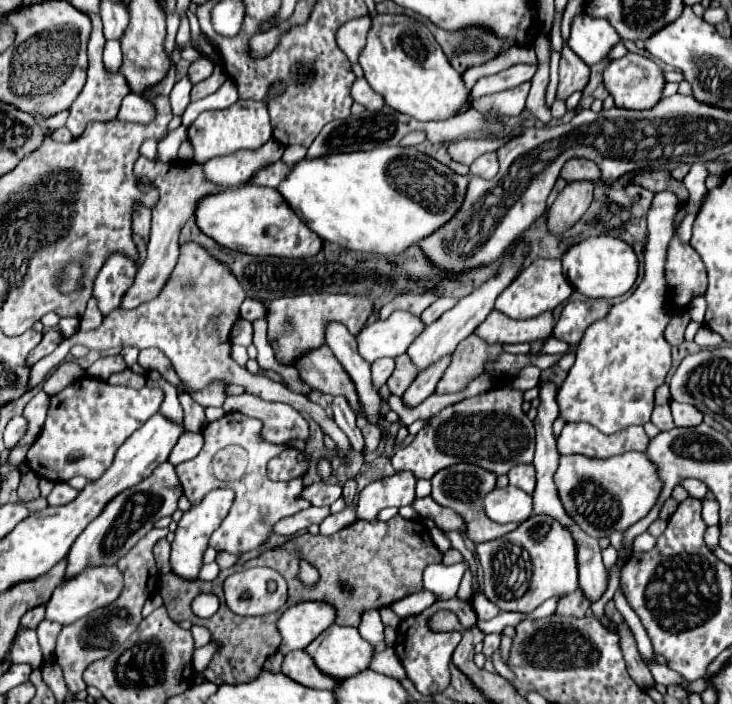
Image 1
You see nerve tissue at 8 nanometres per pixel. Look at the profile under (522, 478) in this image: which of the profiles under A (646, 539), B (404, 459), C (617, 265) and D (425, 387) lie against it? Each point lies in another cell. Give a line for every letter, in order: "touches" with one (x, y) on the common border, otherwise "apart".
A: apart
B: touches (519, 463)
C: apart
D: apart

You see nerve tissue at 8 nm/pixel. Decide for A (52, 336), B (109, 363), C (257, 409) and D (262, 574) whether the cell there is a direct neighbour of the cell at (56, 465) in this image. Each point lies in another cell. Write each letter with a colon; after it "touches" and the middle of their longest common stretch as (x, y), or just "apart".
A: apart
B: touches (96, 378)
C: apart
D: apart

